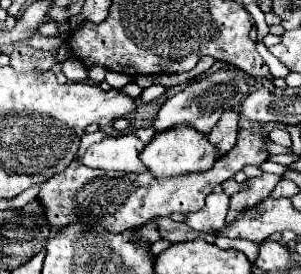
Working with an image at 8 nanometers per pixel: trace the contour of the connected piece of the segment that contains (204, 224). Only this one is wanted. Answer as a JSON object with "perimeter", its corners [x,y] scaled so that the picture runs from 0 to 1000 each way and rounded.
{"perimeter":[[[701,704],[681,734],[681,755],[668,770],[628,777],[615,792],[615,814],[654,843],[708,850],[708,836],[734,836],[734,821],[748,821],[754,770],[761,770],[761,712]]]}

